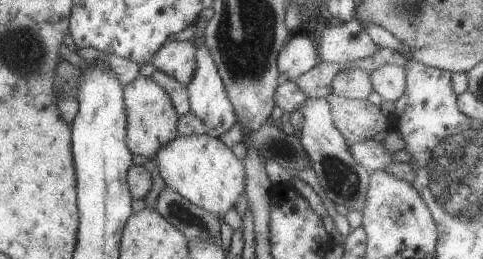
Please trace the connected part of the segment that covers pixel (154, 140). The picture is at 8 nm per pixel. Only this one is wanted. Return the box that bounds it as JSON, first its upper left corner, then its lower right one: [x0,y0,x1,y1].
[124,75,180,159]

